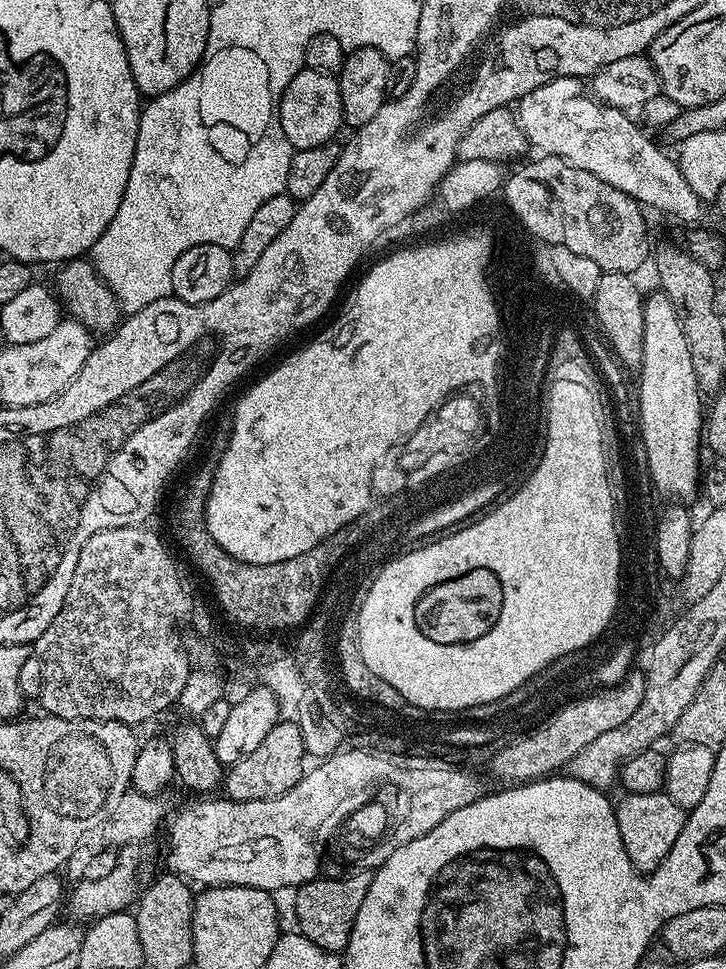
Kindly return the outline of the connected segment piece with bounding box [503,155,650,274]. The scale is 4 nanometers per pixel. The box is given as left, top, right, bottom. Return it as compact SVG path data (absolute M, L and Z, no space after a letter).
M541 155L524 168L512 173L505 181L503 193L510 196L514 210L522 216L522 220L540 236L562 242L572 250L580 252L586 258L598 262L605 272L622 272L635 274L644 263L649 263L648 224L644 221L645 209L635 198L627 196L622 190L615 189L608 182L602 181L588 170L570 166L564 159L557 156Z

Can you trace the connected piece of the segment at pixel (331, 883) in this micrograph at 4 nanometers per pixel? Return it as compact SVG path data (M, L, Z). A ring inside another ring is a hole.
M352 872L343 878L317 878L295 889L296 924L301 936L310 938L314 946L322 946L327 952L343 953L350 942L350 930L354 930L354 918L358 918L358 906L370 890L372 872Z

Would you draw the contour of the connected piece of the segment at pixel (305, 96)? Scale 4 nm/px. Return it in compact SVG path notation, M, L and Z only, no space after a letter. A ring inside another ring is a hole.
M301 68L300 73L286 86L280 99L280 121L293 149L313 148L329 143L344 124L342 94L339 79L331 72Z

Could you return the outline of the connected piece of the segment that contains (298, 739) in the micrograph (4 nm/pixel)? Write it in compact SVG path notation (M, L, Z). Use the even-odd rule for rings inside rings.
M287 718L281 719L274 726L274 730L270 730L270 734L262 738L261 744L255 750L246 754L242 762L233 764L227 769L222 781L223 791L228 791L225 793L230 800L278 798L286 794L286 790L290 790L305 775L304 760L306 761L306 753L299 723L291 724Z

